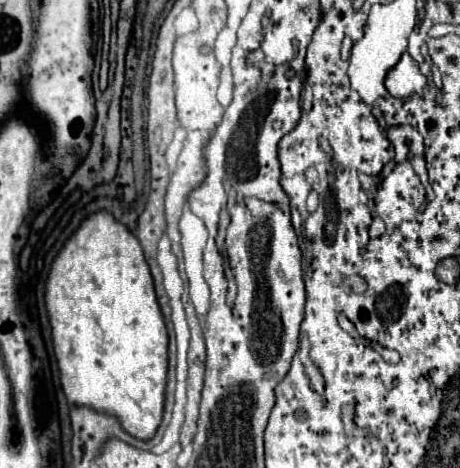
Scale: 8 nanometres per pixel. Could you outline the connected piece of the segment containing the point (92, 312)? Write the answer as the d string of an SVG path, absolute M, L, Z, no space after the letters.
M111 211L85 217L71 233L51 265L45 305L67 401L117 415L129 435L151 439L165 405L169 337L139 239Z

